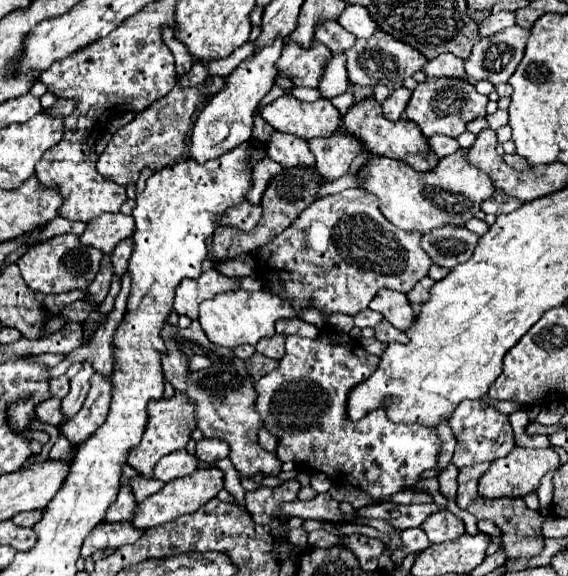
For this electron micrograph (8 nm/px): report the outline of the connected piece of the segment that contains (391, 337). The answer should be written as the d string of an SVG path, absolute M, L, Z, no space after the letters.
M383 320L381 324L377 324L377 328L375 328L375 338L377 338L379 342L385 342L385 344L389 344L389 342L407 344L407 342L409 342L409 336L407 336L403 330L399 330L399 328L395 328L393 324L389 324L387 320Z

